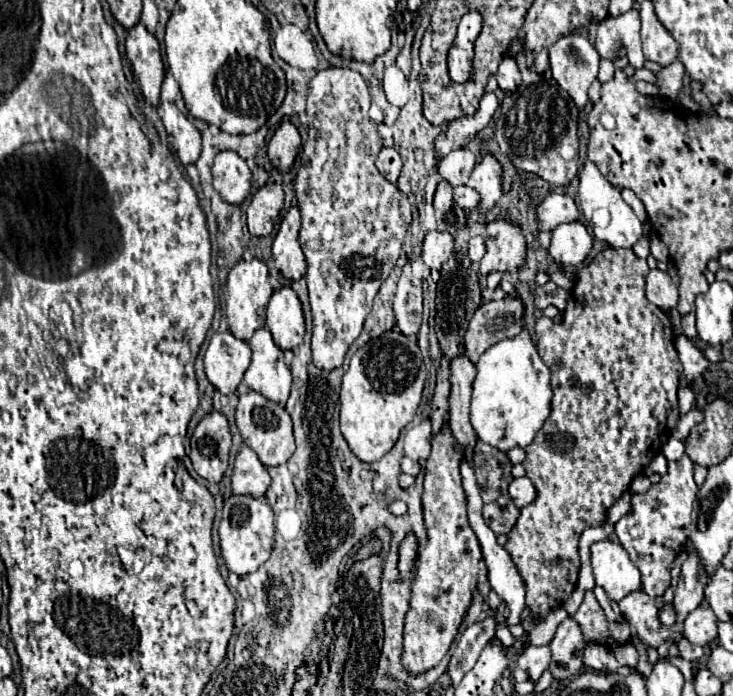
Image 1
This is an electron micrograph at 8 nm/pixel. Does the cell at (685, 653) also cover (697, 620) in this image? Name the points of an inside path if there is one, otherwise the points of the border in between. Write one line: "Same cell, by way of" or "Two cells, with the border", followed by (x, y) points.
Two cells, with the border (683, 634), (686, 636), (686, 639), (690, 641), (690, 643), (693, 643), (694, 645), (708, 647)

